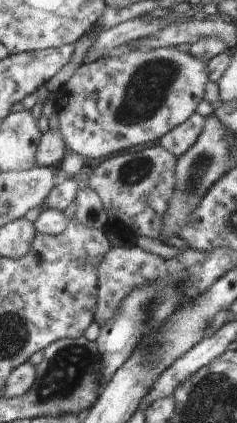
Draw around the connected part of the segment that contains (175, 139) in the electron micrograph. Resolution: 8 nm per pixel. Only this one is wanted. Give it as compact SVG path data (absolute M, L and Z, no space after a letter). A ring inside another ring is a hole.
M196 111L181 125L172 128L159 143L176 158L182 156L197 140L204 128L206 118Z

